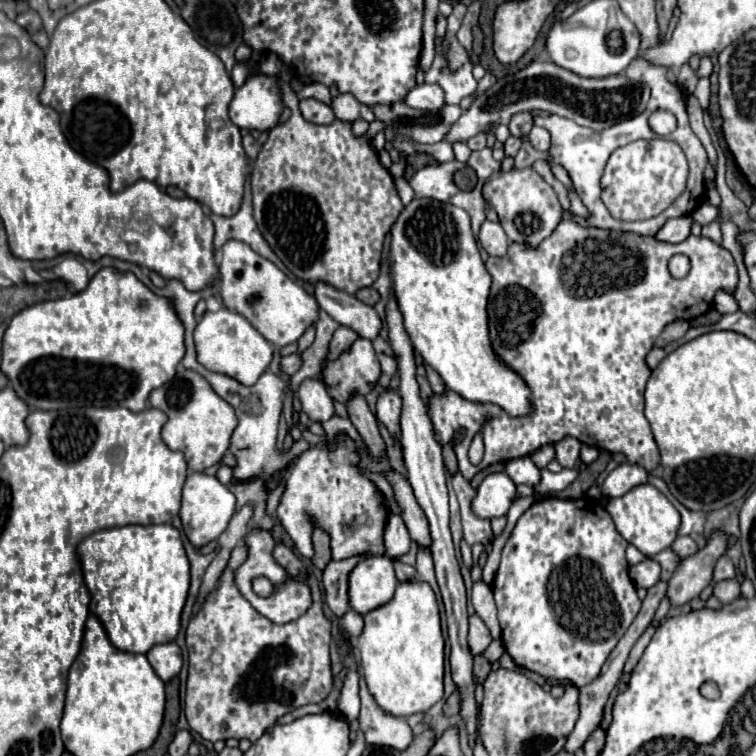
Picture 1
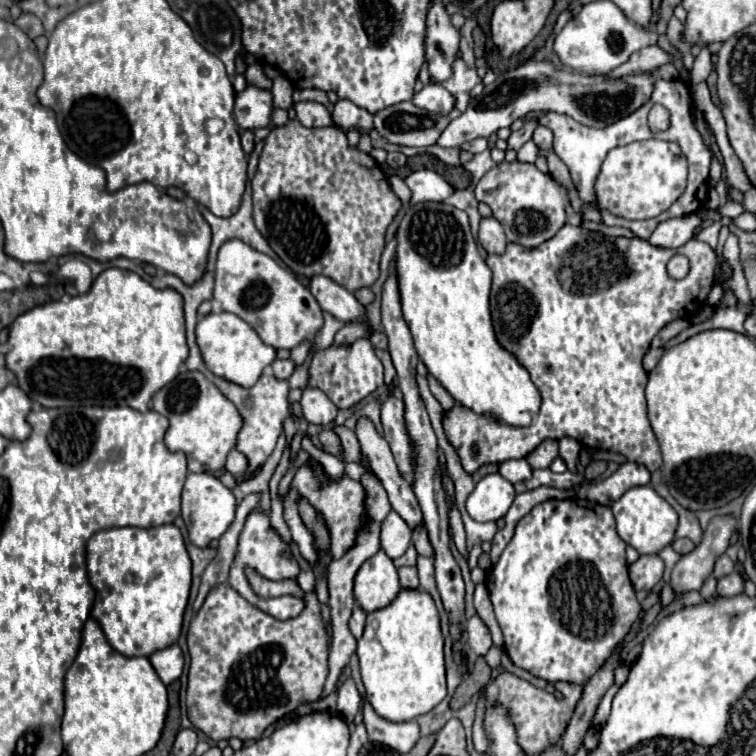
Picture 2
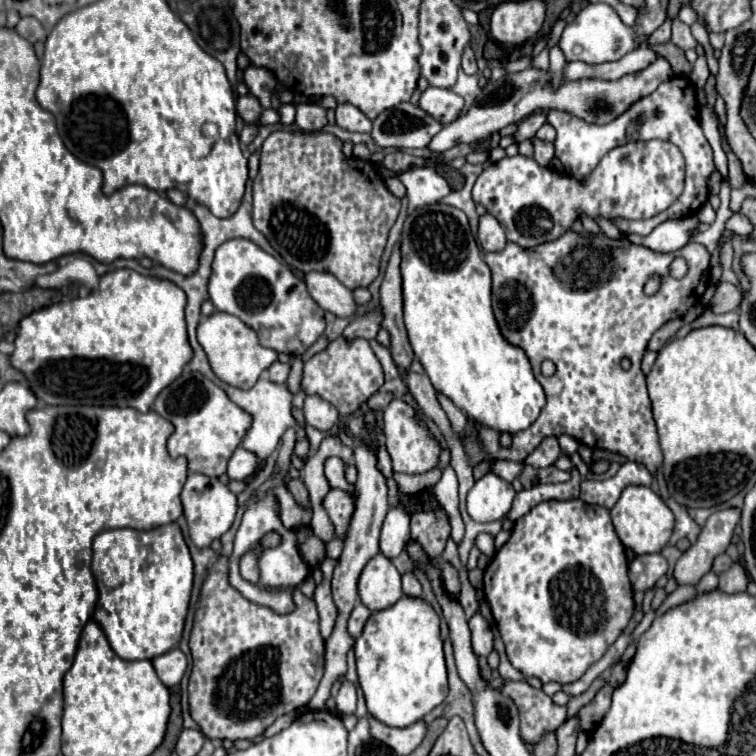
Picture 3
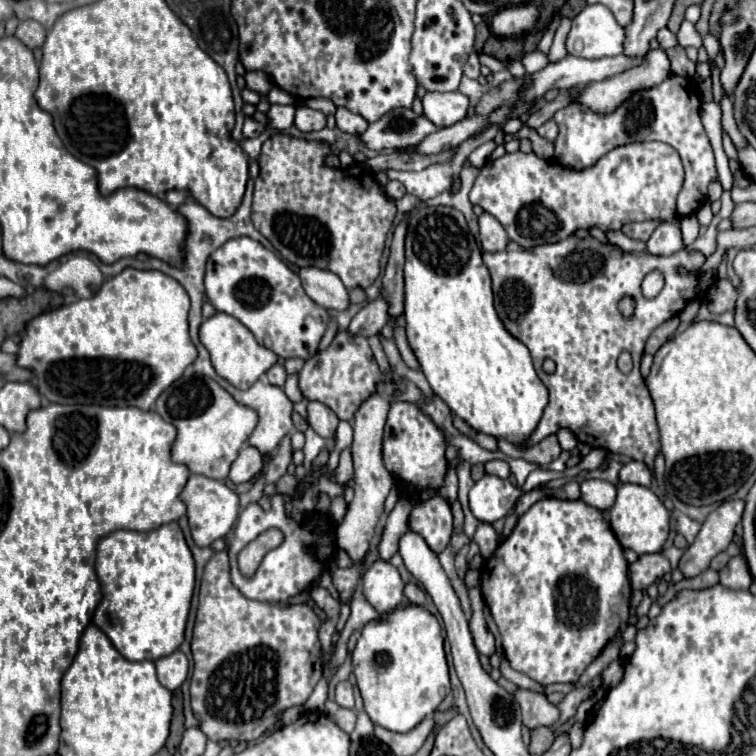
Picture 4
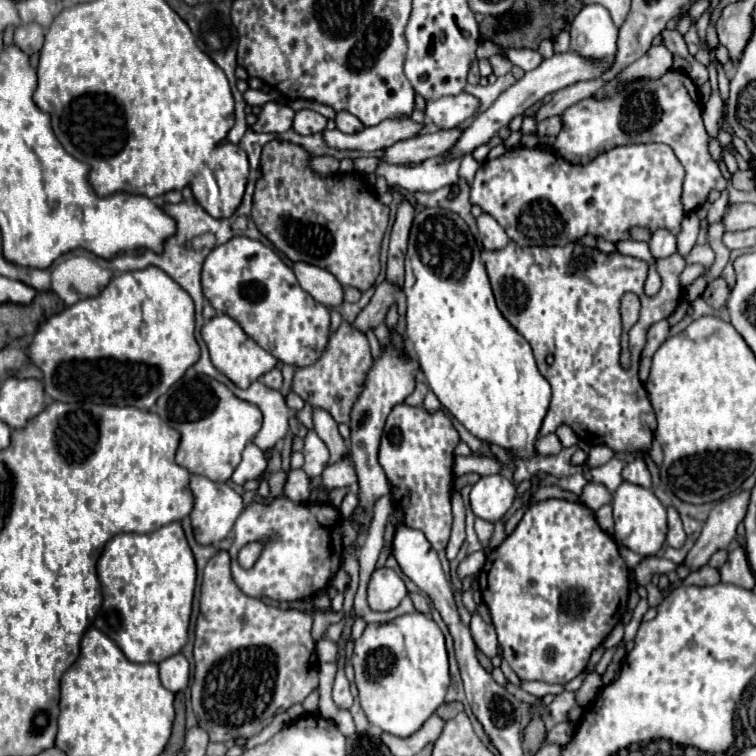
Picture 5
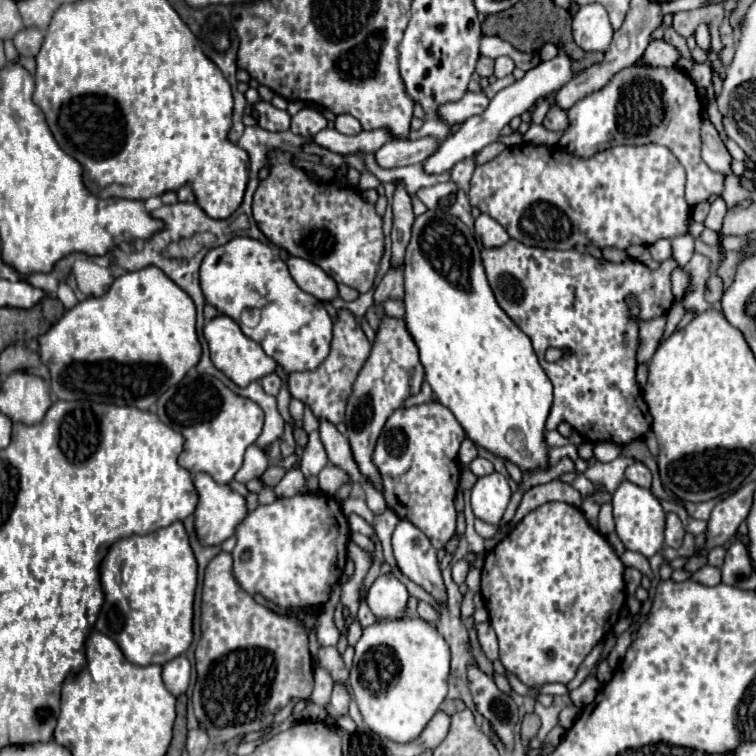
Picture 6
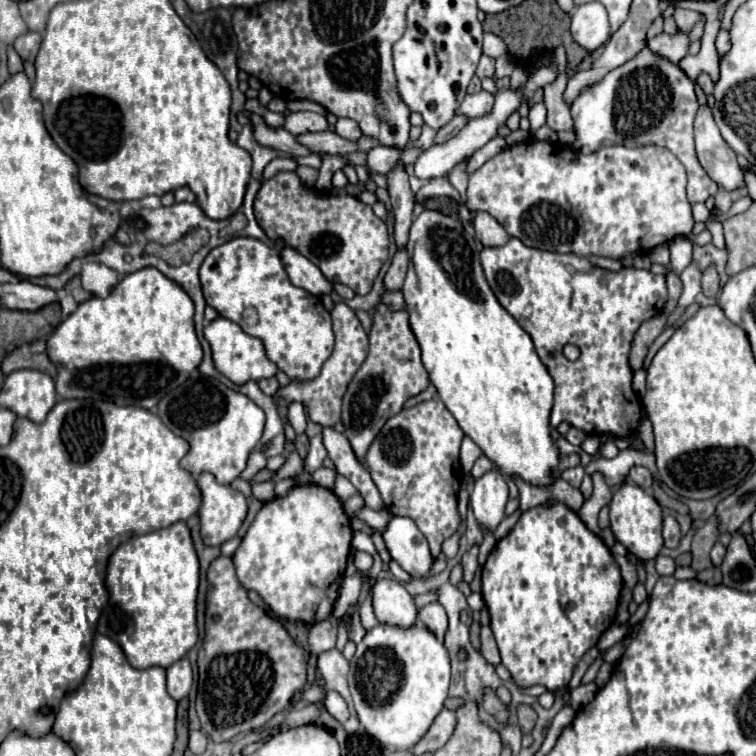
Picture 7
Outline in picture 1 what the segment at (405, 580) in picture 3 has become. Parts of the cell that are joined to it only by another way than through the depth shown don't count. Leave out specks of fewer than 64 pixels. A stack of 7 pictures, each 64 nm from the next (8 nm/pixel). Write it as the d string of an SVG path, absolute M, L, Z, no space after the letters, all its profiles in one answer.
M392 560L392 562L394 562L396 578L398 578L400 582L404 582L404 580L414 580L414 576L416 576L416 570L414 570L412 566L408 566L408 564L402 564L400 560Z

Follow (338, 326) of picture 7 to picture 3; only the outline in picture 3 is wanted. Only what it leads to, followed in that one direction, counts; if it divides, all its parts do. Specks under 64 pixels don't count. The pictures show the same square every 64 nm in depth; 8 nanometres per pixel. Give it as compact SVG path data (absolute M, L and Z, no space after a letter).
M340 336L304 364L302 390L306 394L320 394L324 400L334 404L340 414L356 412L362 404L366 404L366 400L374 392L378 392L382 384L384 384L382 366L374 356L368 340L364 338L356 338L354 342L348 342L346 338Z

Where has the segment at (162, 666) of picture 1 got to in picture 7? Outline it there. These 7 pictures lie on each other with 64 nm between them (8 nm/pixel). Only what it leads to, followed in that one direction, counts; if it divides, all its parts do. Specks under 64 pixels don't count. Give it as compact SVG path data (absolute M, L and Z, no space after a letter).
M186 656L166 668L166 684L168 684L168 694L174 700L182 700L188 696L192 686L192 668Z

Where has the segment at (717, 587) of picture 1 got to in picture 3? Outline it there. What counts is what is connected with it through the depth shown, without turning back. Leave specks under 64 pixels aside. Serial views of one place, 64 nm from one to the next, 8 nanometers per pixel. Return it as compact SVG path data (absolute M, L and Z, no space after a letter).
M732 564L730 570L720 574L718 590L722 590L722 592L736 594L736 592L744 592L746 586L748 586L748 576L746 576L746 570L742 564Z

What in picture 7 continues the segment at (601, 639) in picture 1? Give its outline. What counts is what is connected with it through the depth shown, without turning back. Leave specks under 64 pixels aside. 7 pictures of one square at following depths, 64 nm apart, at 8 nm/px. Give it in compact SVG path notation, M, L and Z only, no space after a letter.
M566 504L536 506L526 510L508 536L490 552L482 568L482 598L490 612L502 664L510 670L518 686L540 684L548 690L568 686L578 660L600 640L616 614L622 576L608 546L586 528L580 516Z

